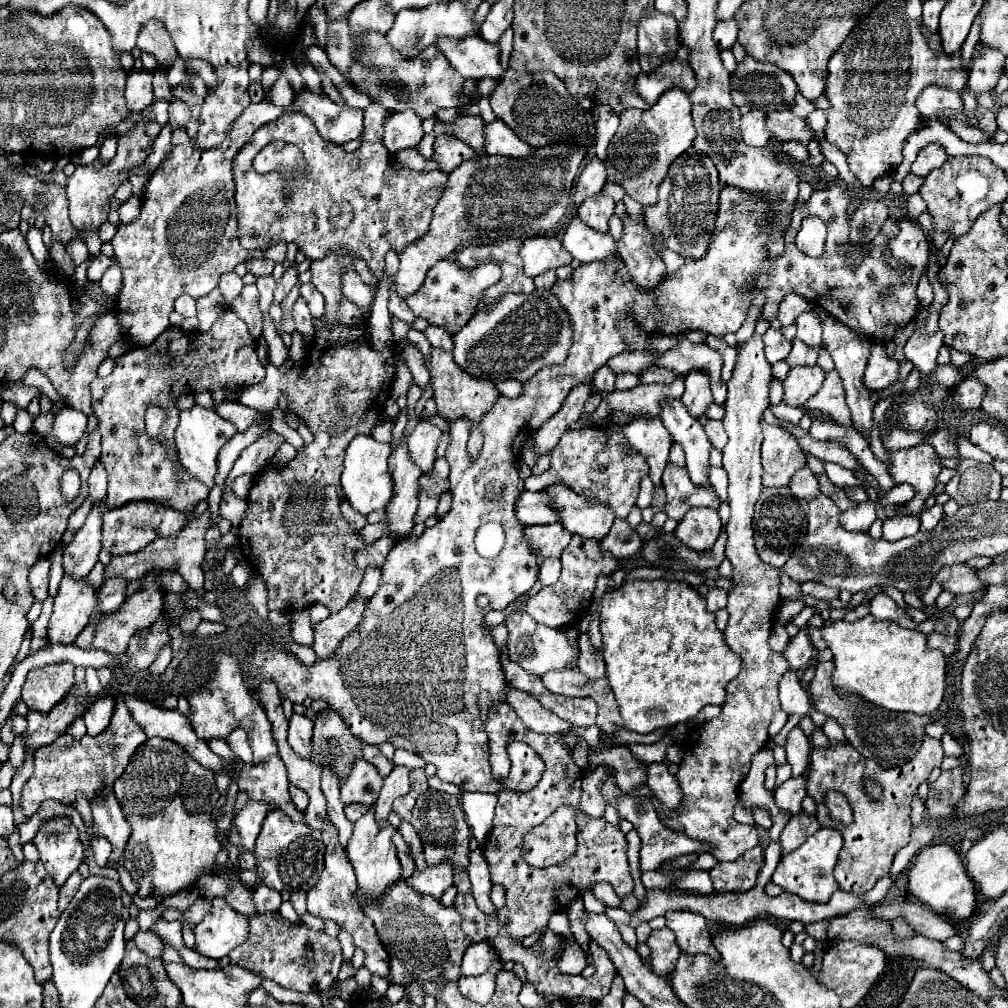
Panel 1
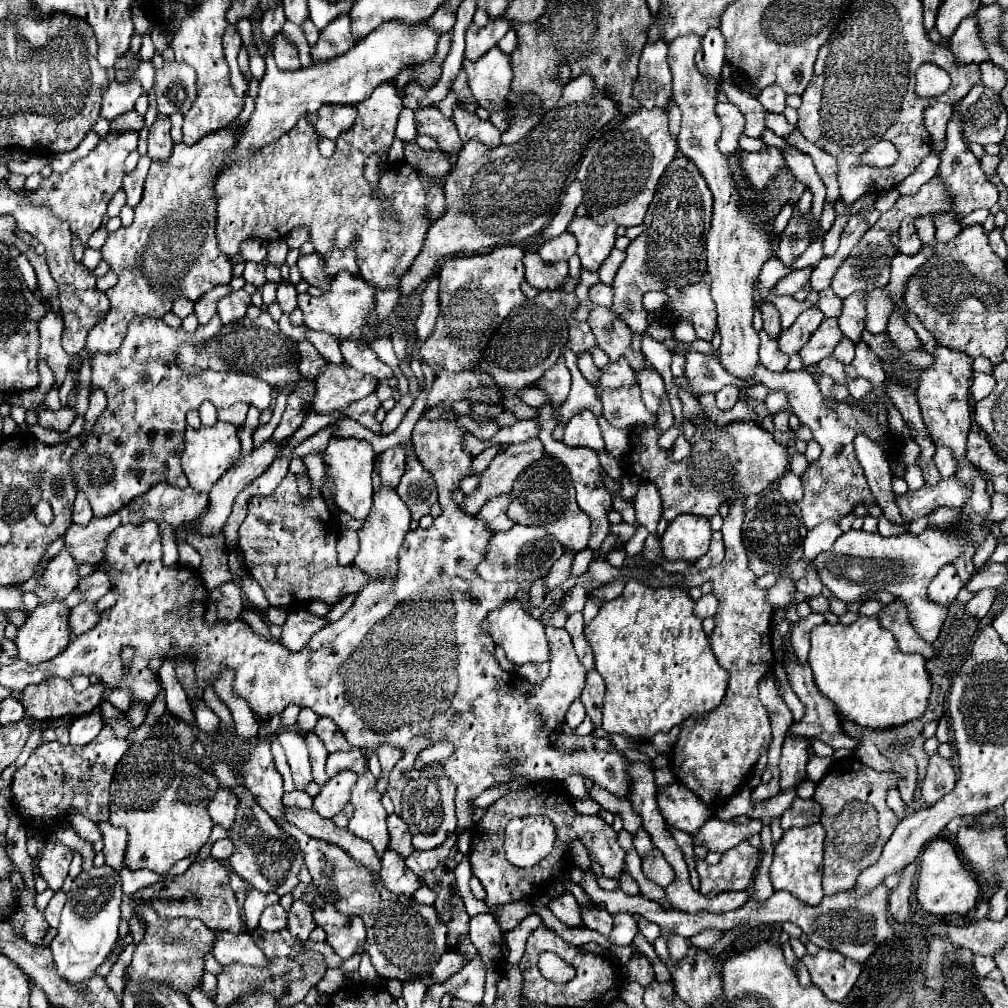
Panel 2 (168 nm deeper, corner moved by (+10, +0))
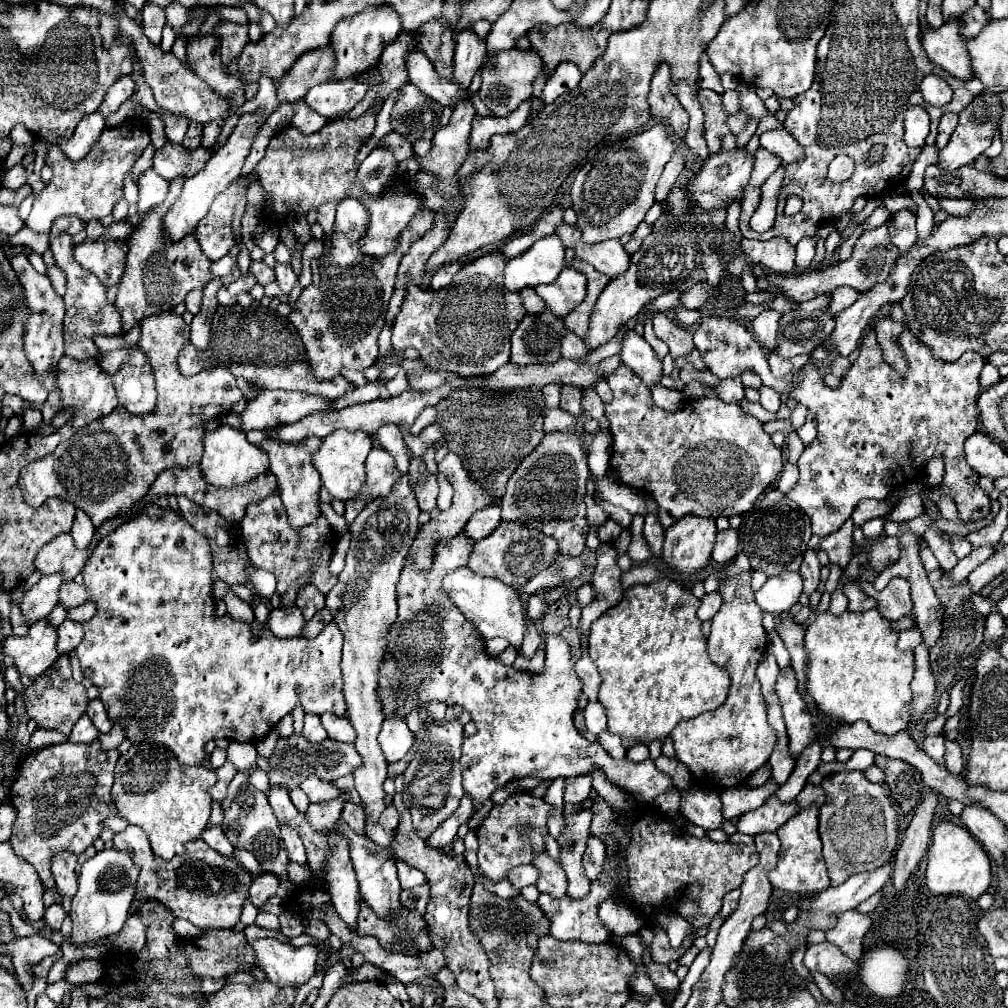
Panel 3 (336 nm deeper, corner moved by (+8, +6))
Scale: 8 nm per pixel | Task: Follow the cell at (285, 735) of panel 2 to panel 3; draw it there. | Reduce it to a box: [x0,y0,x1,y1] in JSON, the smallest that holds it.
[300,775,342,803]

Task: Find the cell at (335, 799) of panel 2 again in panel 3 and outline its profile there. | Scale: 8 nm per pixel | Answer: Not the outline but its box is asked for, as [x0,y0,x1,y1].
[306,795,344,833]

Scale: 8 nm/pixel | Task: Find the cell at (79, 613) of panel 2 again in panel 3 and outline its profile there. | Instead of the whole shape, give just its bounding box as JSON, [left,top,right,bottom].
[56,619,84,653]

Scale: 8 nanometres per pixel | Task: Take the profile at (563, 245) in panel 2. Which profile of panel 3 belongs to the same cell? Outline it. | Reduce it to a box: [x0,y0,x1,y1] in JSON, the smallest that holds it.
[504,235,564,293]

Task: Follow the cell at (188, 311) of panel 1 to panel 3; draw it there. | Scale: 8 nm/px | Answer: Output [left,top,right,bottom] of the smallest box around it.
[186,289,202,315]

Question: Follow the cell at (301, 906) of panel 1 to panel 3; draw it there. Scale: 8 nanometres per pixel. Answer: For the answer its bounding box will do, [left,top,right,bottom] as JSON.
[306,919,330,941]

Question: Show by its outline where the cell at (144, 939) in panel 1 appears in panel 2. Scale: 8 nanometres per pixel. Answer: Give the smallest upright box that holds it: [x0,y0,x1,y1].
[130,903,214,993]

